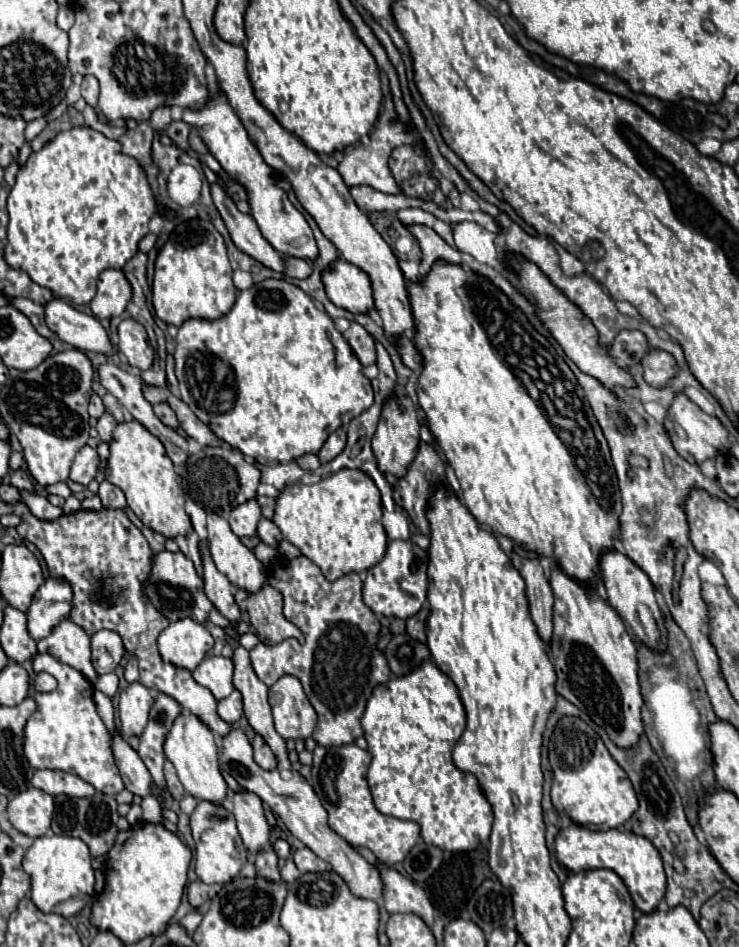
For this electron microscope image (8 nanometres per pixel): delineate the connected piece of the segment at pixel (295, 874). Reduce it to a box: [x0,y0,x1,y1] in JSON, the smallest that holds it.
[280,859,300,883]

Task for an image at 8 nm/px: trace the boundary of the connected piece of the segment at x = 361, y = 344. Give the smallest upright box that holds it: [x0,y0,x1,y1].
[344,321,376,365]

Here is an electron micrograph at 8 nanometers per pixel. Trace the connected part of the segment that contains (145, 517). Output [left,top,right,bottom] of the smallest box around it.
[104,419,192,537]

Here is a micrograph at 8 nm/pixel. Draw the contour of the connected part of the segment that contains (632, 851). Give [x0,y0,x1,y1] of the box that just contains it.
[554,825,666,913]

